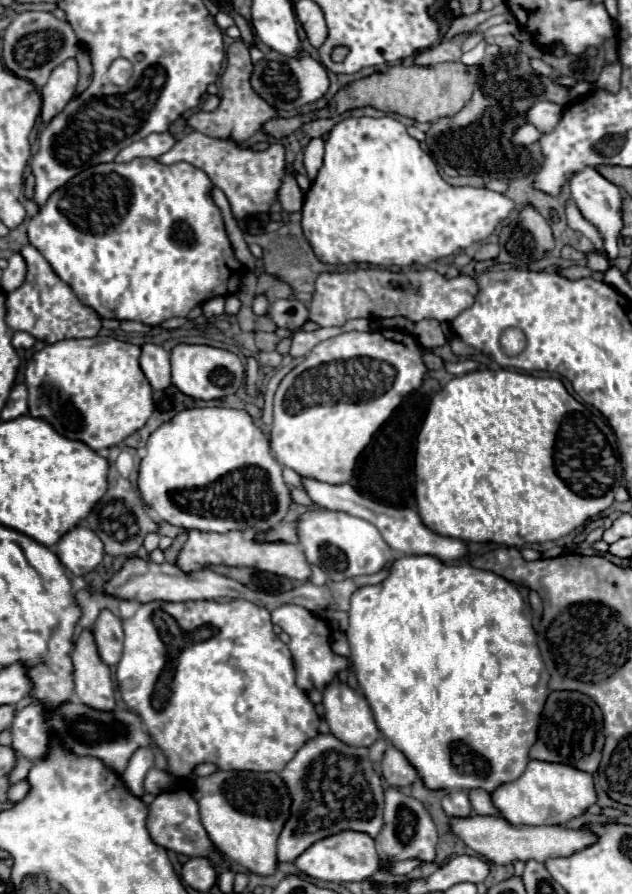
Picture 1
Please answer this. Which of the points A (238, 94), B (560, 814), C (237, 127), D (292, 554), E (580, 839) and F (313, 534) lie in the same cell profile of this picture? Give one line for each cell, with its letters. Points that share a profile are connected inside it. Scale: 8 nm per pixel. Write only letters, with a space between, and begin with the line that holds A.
A C
B
D
E
F

